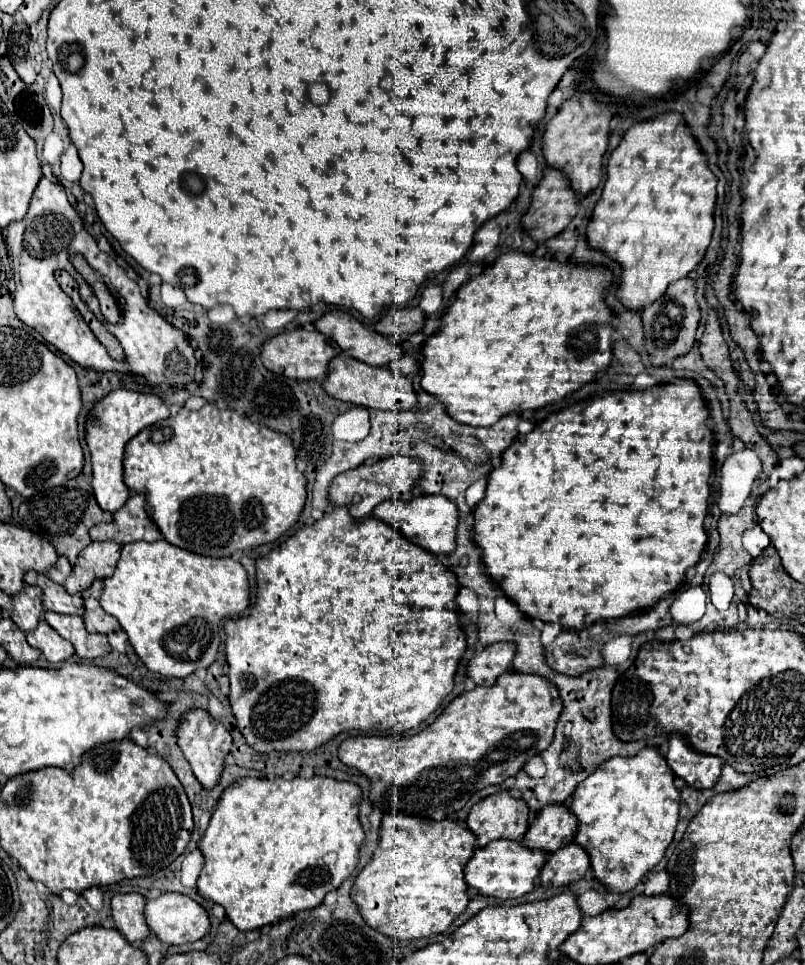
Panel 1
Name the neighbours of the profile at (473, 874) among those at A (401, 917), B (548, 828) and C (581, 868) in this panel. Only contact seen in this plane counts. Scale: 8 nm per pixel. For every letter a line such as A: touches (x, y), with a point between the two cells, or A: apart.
A: touches (465, 867)
B: touches (534, 848)
C: touches (543, 866)

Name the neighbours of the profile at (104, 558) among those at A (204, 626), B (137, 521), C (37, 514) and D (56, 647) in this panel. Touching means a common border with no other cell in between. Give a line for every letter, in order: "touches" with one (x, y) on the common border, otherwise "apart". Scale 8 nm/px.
A: touches (115, 565)
B: touches (107, 540)
C: touches (80, 552)
D: apart

